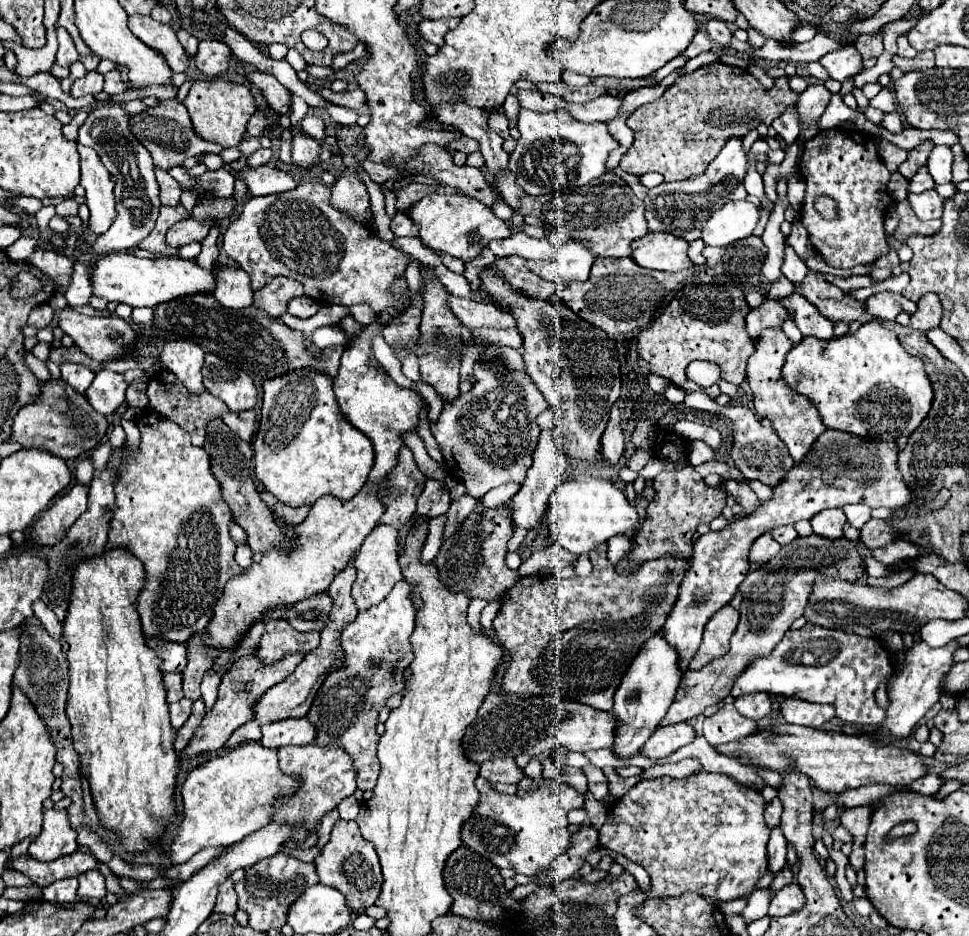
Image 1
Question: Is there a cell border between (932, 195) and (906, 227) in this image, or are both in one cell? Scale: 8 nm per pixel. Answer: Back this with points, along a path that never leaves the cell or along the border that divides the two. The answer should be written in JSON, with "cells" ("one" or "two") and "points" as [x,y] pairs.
{"cells":"two","points":[[907,199],[910,203],[910,206],[912,207],[912,210],[914,210],[915,215],[920,220],[928,221],[933,219],[940,219]]}

